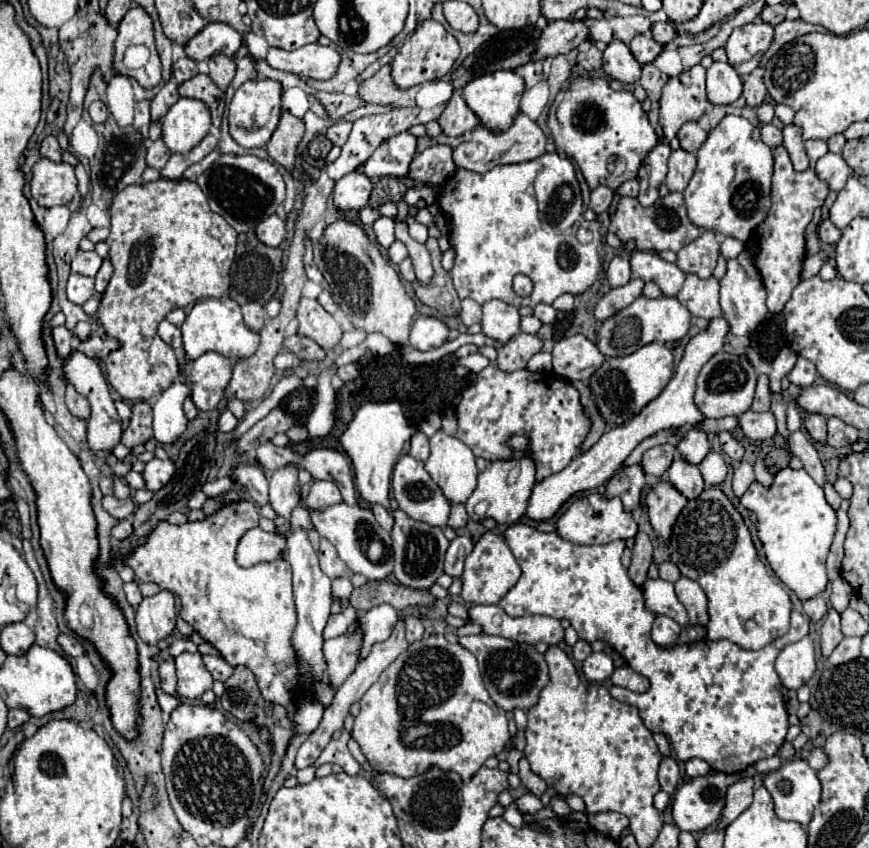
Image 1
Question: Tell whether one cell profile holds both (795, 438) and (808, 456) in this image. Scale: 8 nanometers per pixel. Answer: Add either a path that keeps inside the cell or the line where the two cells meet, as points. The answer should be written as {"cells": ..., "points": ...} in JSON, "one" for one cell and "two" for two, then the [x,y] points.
{"cells":"one","points":[[800,448]]}

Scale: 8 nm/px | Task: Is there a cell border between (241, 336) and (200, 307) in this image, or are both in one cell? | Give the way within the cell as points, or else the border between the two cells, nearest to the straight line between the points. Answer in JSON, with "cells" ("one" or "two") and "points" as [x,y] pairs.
{"cells":"one","points":[[238,339],[226,331],[213,318]]}

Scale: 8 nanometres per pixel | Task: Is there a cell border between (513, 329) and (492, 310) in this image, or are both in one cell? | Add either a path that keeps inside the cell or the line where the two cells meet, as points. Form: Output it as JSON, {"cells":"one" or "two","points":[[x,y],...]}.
{"cells":"one","points":[[503,318]]}

